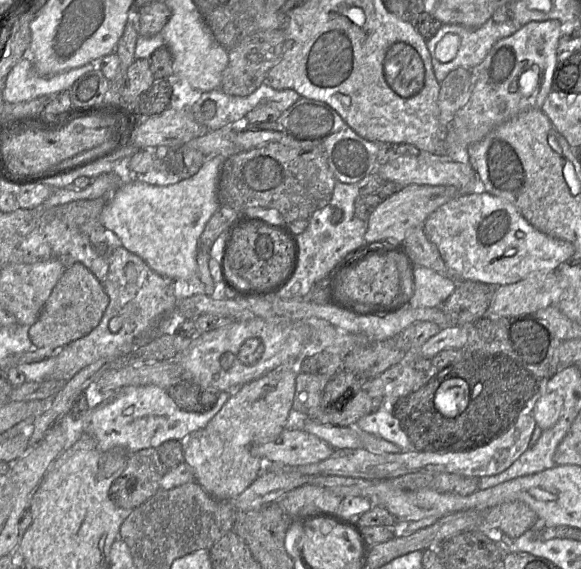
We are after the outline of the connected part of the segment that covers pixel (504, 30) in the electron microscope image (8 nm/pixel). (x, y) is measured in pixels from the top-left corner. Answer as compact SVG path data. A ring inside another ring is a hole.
M492 18L479 28L442 24L437 33L426 40L437 80L441 83L451 71L458 68L476 70L497 41L514 34L518 29L519 26L514 23L496 22ZM446 34L457 35L461 45L452 61L440 62L435 56L435 49Z

